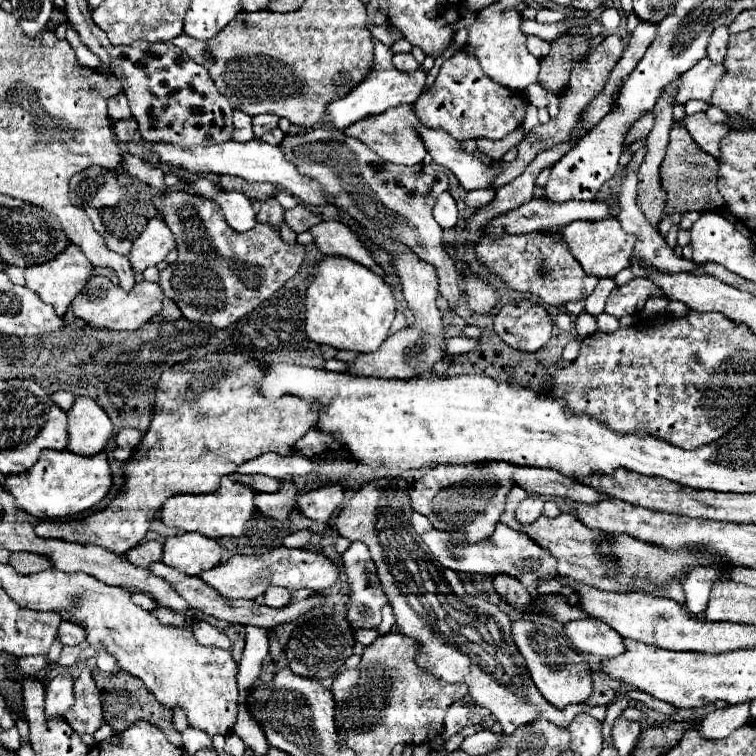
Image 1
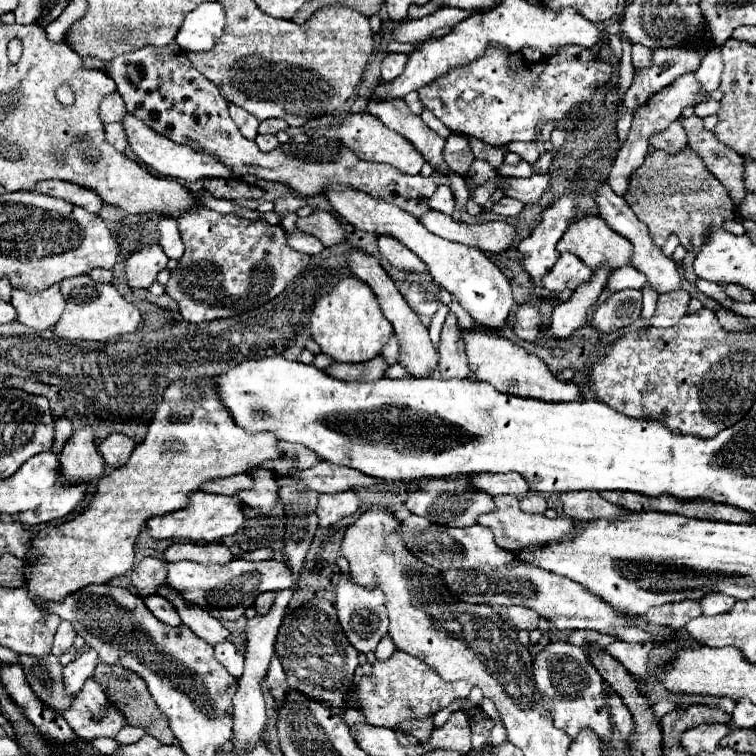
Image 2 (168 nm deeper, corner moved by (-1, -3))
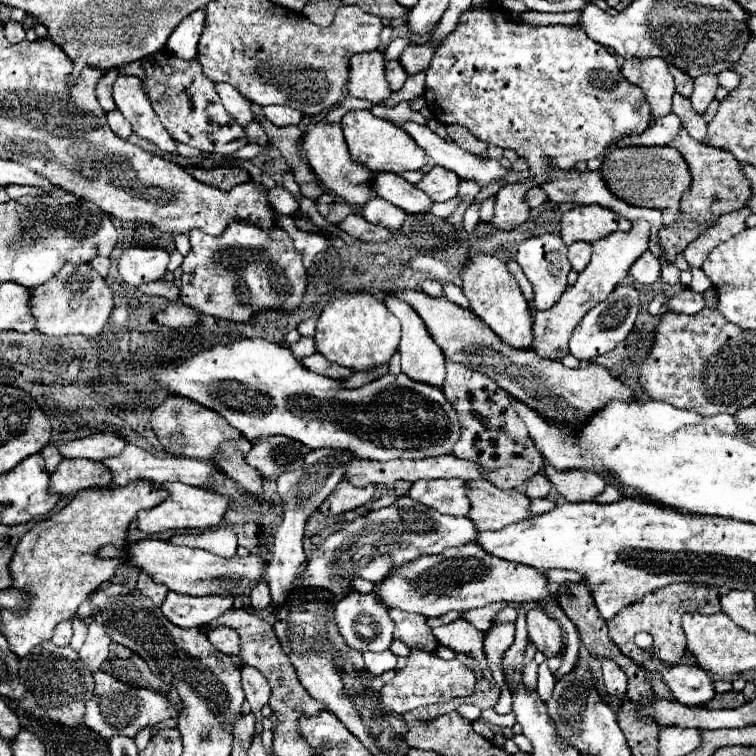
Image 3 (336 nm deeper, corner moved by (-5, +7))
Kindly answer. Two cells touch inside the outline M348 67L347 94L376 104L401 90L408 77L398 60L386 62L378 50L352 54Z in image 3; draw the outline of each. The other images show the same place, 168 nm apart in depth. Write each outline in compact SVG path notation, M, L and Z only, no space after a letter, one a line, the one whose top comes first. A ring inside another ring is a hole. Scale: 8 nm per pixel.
M372 50L352 54L348 67L348 95L376 104L394 95L386 80L386 61L382 52Z
M398 60L386 62L386 80L390 85L390 89L394 92L401 90L407 80L408 74L402 68L402 64Z

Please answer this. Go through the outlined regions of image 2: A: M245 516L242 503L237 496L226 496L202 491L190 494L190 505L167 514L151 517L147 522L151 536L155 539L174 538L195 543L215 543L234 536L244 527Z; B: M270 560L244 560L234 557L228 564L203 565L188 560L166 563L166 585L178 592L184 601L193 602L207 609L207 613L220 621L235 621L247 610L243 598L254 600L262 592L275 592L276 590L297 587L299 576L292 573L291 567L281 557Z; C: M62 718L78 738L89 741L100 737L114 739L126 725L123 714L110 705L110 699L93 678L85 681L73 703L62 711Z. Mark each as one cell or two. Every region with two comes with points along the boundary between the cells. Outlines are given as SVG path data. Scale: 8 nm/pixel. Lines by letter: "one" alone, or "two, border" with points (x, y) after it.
A: one
B: one
C: one

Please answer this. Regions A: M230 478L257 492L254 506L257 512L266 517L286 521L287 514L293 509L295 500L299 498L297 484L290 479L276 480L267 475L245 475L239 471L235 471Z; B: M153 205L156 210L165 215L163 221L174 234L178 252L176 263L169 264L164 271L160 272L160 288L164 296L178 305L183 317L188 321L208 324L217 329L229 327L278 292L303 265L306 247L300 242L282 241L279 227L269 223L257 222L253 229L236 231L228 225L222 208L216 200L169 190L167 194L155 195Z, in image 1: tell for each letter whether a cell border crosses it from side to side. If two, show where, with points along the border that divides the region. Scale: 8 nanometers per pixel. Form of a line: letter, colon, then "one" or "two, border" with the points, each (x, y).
A: two, border (281, 480), (275, 491), (257, 492)
B: one

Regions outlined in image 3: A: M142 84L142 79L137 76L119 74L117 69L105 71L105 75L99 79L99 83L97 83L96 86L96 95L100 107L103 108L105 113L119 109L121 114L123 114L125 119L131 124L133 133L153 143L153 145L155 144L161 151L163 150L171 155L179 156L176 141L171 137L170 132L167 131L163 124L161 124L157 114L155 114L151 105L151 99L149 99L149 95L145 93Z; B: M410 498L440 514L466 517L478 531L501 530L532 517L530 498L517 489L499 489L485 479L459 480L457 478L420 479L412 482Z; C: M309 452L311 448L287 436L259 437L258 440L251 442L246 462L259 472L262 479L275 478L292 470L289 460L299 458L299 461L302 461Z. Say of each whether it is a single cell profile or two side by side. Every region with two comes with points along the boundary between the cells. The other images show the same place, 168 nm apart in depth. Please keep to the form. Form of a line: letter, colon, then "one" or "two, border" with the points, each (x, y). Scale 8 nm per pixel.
A: two, border (119, 74), (111, 86), (111, 93), (116, 108)
B: two, border (464, 481), (465, 492), (470, 504), (466, 516)
C: one

